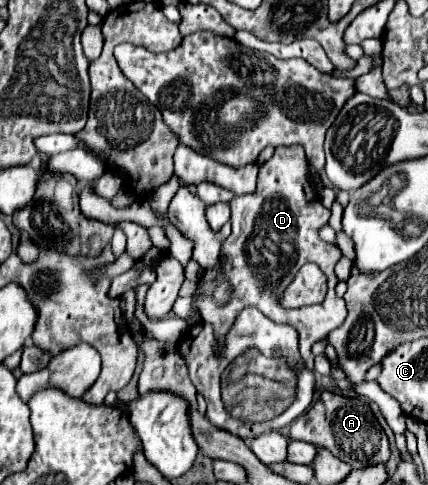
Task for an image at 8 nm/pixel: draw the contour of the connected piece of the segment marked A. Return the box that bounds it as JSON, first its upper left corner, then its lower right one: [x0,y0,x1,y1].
[288,392,390,466]

